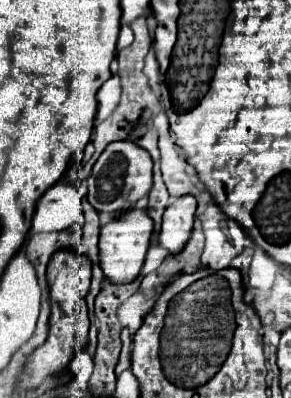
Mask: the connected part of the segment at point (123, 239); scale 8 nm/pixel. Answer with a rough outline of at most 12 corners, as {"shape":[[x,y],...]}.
{"shape":[[143,204],[101,228],[99,264],[111,282],[137,278],[153,220]]}

